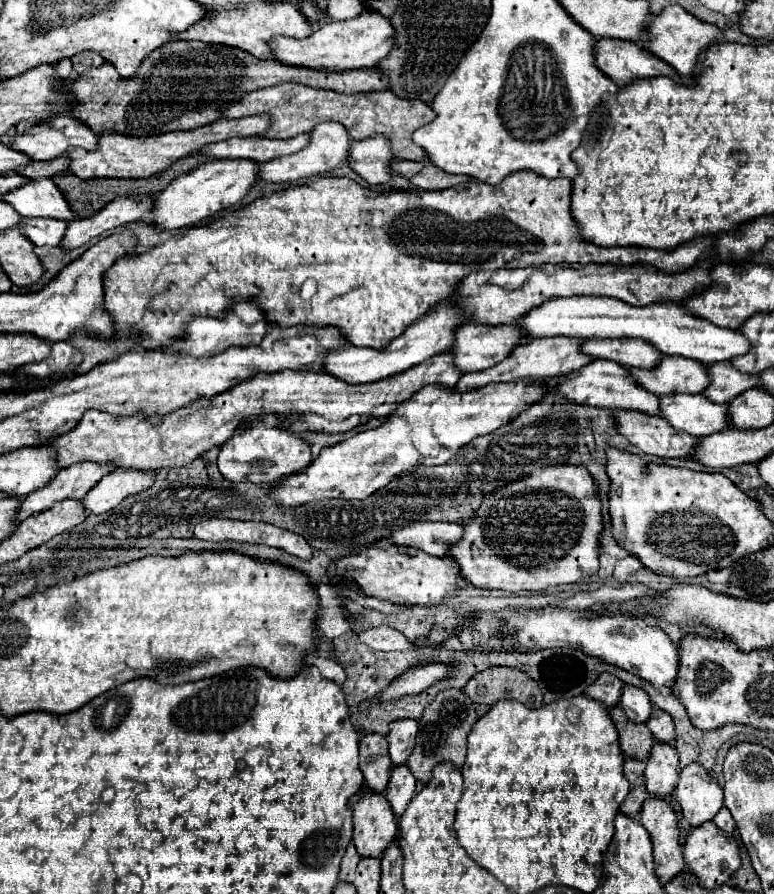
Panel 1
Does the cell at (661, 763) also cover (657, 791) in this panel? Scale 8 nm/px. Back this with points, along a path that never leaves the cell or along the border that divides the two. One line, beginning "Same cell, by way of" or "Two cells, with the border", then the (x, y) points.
Same cell, by way of (665, 779)

